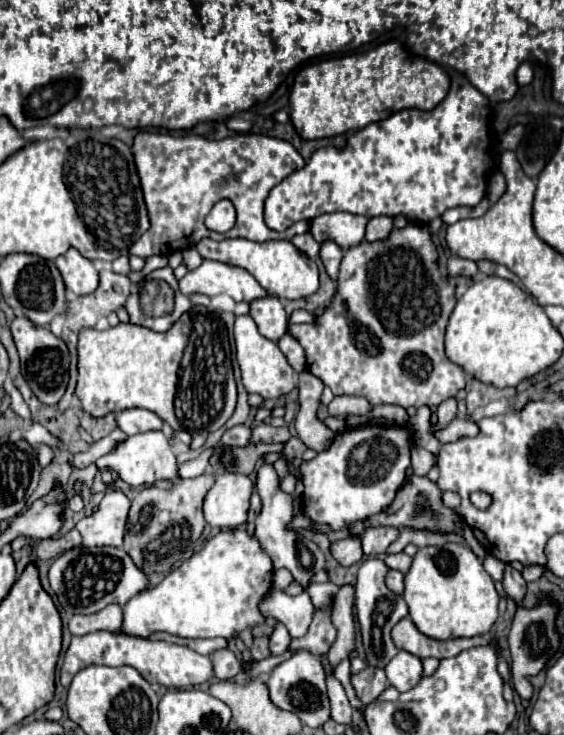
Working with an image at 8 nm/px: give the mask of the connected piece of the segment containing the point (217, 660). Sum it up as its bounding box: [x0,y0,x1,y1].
[212,647,240,681]

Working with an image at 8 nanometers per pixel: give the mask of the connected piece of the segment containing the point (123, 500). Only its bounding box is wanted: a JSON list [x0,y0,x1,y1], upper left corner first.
[76,489,130,547]

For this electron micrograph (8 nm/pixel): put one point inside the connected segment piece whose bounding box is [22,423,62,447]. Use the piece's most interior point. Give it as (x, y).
(35, 434)

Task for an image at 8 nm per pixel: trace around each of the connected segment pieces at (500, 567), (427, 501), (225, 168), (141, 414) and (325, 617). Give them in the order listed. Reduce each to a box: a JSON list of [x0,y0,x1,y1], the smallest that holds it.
[[483,554,505,581],[364,475,484,559],[130,131,306,259],[114,409,164,435],[290,609,336,657]]

